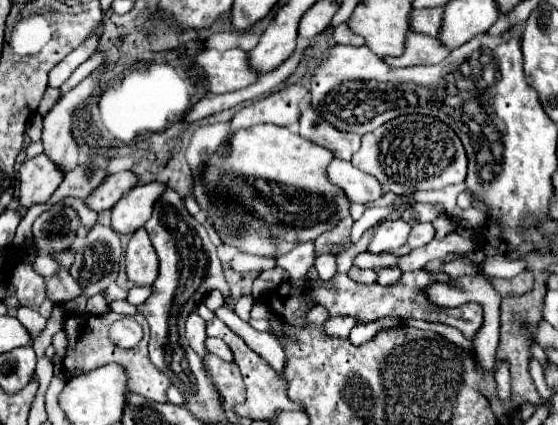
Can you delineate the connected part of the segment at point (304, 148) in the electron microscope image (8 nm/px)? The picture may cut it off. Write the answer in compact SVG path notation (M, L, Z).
M253 125L249 129L241 129L231 137L231 149L227 153L211 155L207 167L203 169L205 193L229 193L233 201L243 205L247 211L257 211L257 215L265 215L271 223L271 233L275 239L283 241L313 241L325 231L333 229L339 221L349 217L351 201L327 179L327 165L333 161L333 151L309 143L309 139L291 133L287 127L277 125Z

